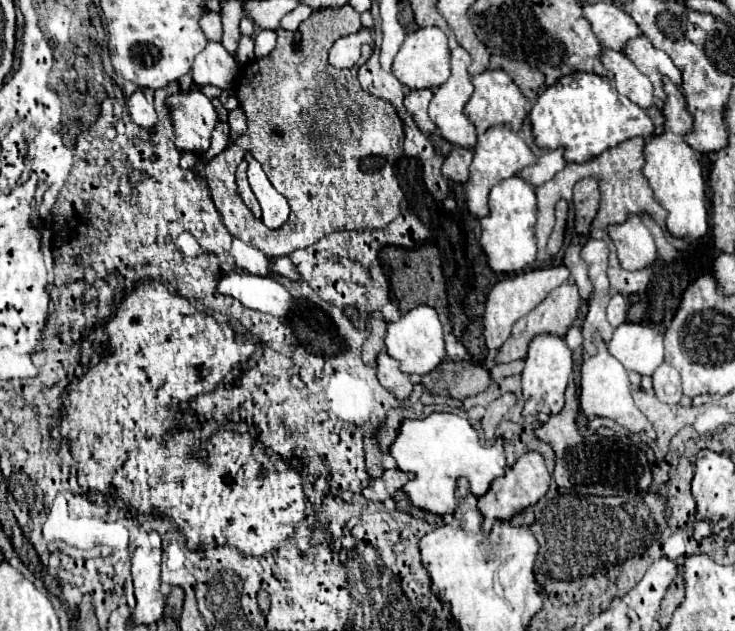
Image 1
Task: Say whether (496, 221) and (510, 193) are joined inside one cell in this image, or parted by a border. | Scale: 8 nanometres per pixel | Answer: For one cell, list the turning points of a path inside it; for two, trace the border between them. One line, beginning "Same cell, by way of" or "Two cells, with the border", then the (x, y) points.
Same cell, by way of (497, 206)

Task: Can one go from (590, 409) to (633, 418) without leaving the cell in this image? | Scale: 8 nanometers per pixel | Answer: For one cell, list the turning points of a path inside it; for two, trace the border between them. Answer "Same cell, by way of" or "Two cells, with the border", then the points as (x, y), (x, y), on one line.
Same cell, by way of (611, 407)

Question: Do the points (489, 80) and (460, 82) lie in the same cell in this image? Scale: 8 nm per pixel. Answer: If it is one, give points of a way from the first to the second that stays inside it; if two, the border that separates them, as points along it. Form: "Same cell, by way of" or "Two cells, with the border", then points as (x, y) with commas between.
Two cells, with the border (472, 76), (475, 91), (468, 103), (466, 103), (464, 113), (474, 124), (477, 134)

